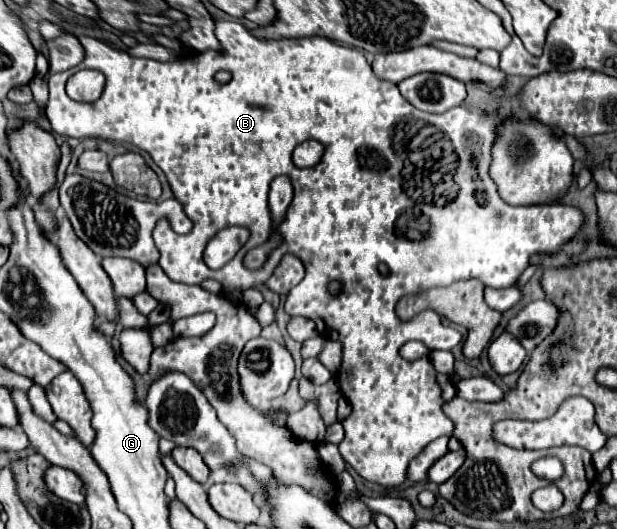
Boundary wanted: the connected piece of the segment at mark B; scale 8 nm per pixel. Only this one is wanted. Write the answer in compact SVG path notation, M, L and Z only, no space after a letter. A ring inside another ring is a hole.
M216 21L216 31L222 31L224 55L202 51L166 63L132 57L96 38L79 36L86 55L76 69L96 69L104 73L104 91L100 99L92 103L70 101L64 85L74 73L74 67L52 73L48 79L50 97L46 103L46 117L60 135L102 137L148 151L154 163L166 173L174 197L182 203L184 213L194 223L188 235L176 234L166 219L160 219L153 231L160 254L158 263L172 281L200 285L204 279L216 279L226 291L242 291L268 279L284 255L290 253L300 257L306 267L306 277L290 290L284 308L291 317L312 319L320 337L342 343L342 367L336 381L352 405L352 415L342 421L346 435L338 445L340 455L366 481L382 487L396 487L404 483L410 459L436 437L452 435L452 421L444 415L442 405L454 397L454 385L446 375L440 375L434 369L430 359L410 363L400 357L398 349L412 339L426 343L430 351L452 349L452 345L458 345L460 341L460 333L444 327L434 311L424 311L412 321L402 323L394 313L396 303L406 295L420 295L428 289L448 287L462 279L480 279L485 286L494 289L512 287L530 265L532 255L558 253L582 231L586 217L578 207L570 205L512 207L502 201L488 169L492 163L492 147L498 139L498 127L508 117L470 109L466 105L442 115L418 111L400 95L396 83L380 81L374 75L362 51L344 47L328 37L258 41L248 36L244 25L234 21ZM216 71L230 71L232 81L226 85L216 83ZM426 125L430 127L428 145L410 145ZM306 139L320 141L326 151L316 167L300 169L292 161L292 151ZM278 175L288 175L294 187L292 207L286 209L284 221L276 227L282 243L260 269L248 269L244 265L246 253L264 245L274 231L268 191L272 179ZM232 225L242 225L250 231L246 253L236 253L230 265L224 265L224 271L212 271L202 259L206 243L220 229ZM332 281L342 285L338 295L328 291L328 283Z

